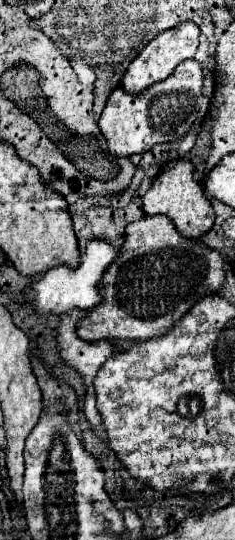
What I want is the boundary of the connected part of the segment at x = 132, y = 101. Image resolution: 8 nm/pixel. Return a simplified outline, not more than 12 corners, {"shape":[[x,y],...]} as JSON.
{"shape":[[202,66],[132,96],[98,120],[114,156],[182,138],[198,116]]}

